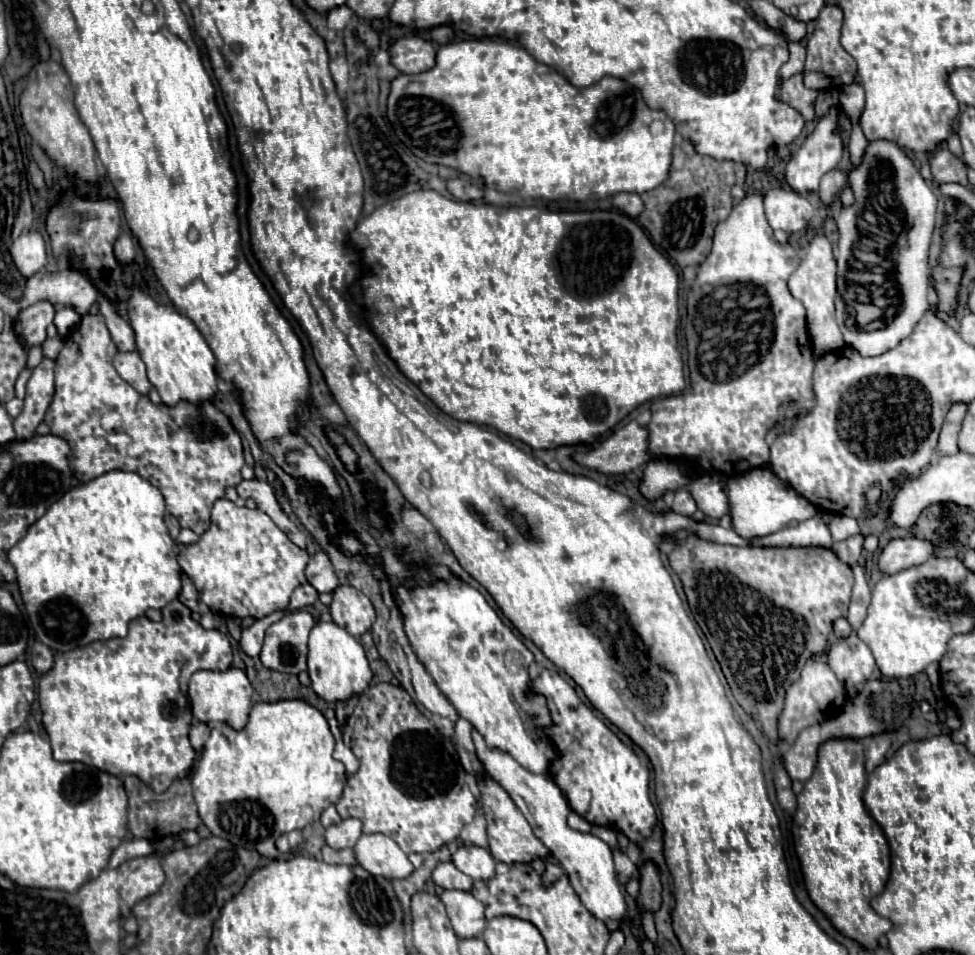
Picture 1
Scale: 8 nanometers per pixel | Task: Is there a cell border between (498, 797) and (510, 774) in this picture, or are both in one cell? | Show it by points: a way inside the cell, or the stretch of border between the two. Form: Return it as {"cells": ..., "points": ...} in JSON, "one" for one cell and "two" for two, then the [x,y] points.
{"cells":"two","points":[[485,774],[493,778],[508,792],[514,804],[518,806],[520,812],[530,823],[538,840],[550,851],[550,858]]}

